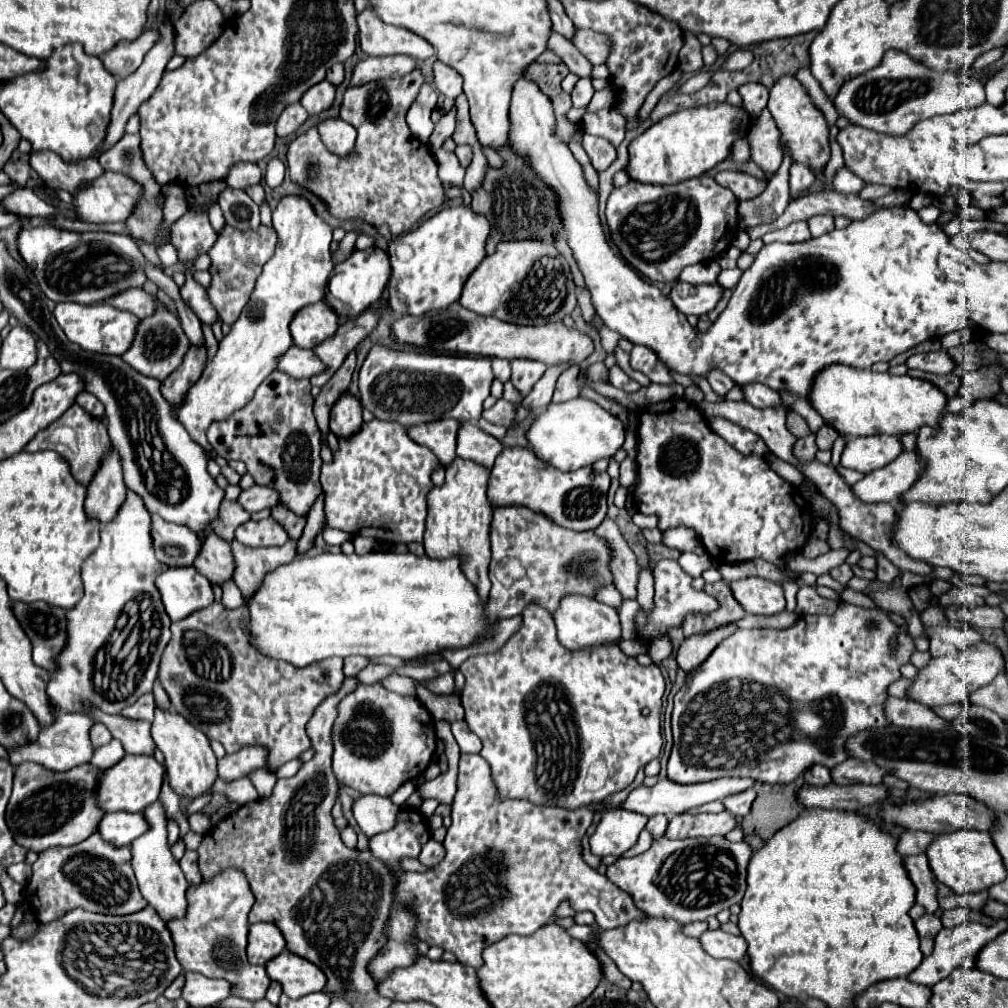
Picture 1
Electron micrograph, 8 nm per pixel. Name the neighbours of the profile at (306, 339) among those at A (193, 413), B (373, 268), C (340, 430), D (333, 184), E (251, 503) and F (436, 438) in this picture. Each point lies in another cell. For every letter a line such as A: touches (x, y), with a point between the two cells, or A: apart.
A: touches (295, 314)
B: touches (331, 307)
C: apart
D: apart
E: apart
F: apart

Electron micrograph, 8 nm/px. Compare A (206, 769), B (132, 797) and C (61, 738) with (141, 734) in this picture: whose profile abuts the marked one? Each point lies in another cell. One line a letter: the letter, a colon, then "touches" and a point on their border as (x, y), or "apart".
A: touches (151, 735)
B: touches (139, 754)
C: touches (90, 716)

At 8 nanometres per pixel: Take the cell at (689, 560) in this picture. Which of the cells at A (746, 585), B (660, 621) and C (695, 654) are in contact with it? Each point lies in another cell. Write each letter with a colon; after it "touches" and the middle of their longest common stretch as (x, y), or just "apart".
A: apart
B: touches (684, 570)
C: apart

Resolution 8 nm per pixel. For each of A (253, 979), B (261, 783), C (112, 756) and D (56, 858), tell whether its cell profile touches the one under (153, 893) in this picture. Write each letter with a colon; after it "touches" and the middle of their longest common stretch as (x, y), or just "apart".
A: touches (186, 908)
B: apart
C: apart
D: touches (136, 878)

